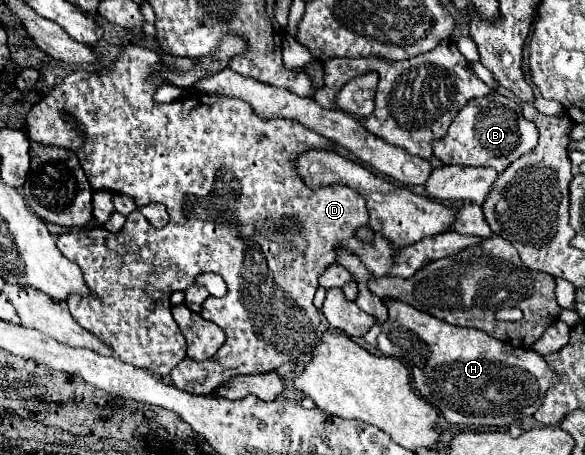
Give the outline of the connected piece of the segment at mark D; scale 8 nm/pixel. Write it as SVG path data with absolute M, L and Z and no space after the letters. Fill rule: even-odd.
M224 35L212 59L198 57L190 71L178 71L162 61L160 51L129 43L120 49L120 57L110 69L94 73L74 71L66 75L62 83L36 103L26 117L30 139L72 149L82 167L92 175L90 183L94 189L100 187L126 193L138 207L142 207L142 203L162 203L168 209L170 221L162 229L152 227L140 211L134 211L128 215L120 233L108 233L104 227L76 229L58 237L58 249L70 261L80 265L84 281L92 291L88 299L80 299L76 295L68 299L66 305L76 323L84 325L100 341L108 343L114 349L114 355L124 363L148 369L160 377L166 377L172 371L172 385L192 395L208 395L220 383L226 383L236 375L274 371L282 365L280 359L290 361L294 355L310 355L320 325L320 313L312 305L312 299L320 287L318 277L328 267L328 261L338 261L338 249L348 249L358 255L362 265L376 277L412 277L428 263L482 241L472 239L472 235L450 231L420 239L402 249L392 247L392 243L380 233L374 233L372 241L364 243L356 237L356 229L370 227L364 199L346 185L312 189L296 171L296 159L304 151L336 151L334 141L314 133L294 119L262 119L246 101L236 97L192 95L172 103L154 101L154 93L158 89L156 77L160 79L160 85L170 83L178 87L192 87L204 77L226 69L228 59L244 51L246 43L238 35ZM64 115L70 115L72 121L76 121L76 127L74 123L68 123ZM206 271L222 275L228 285L228 293L224 297L208 297L202 304L200 315L222 327L228 339L212 359L198 363L184 359L186 339L172 319L168 299L174 291L192 285L198 273Z

